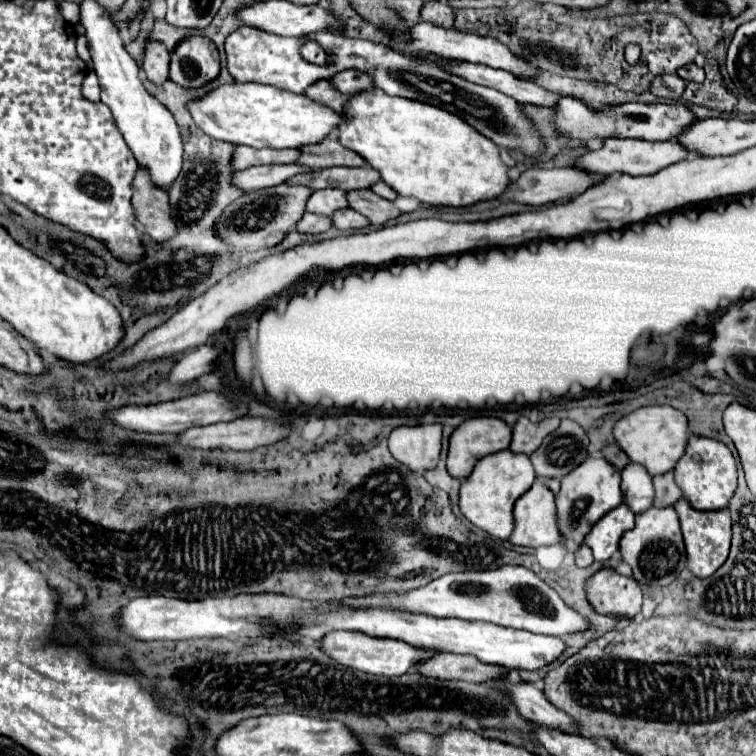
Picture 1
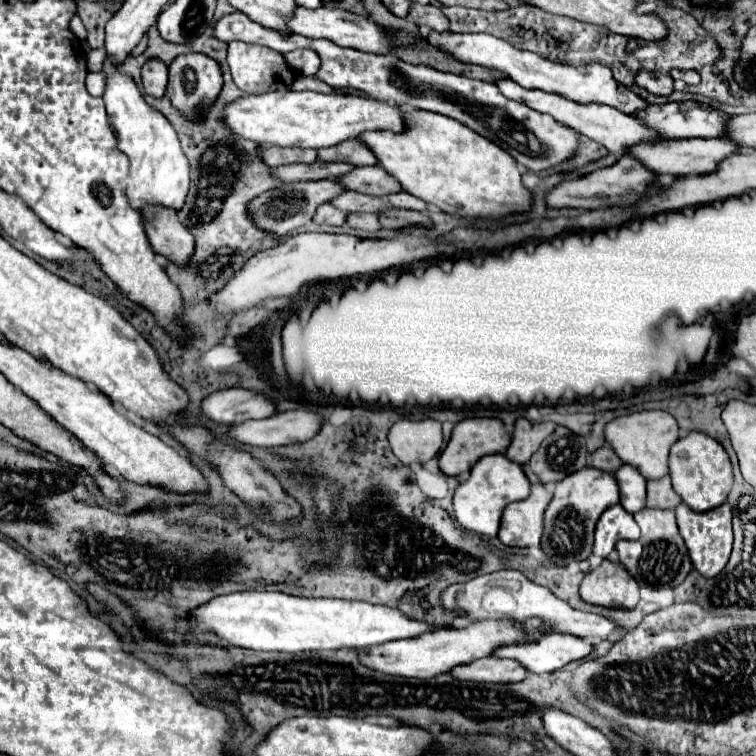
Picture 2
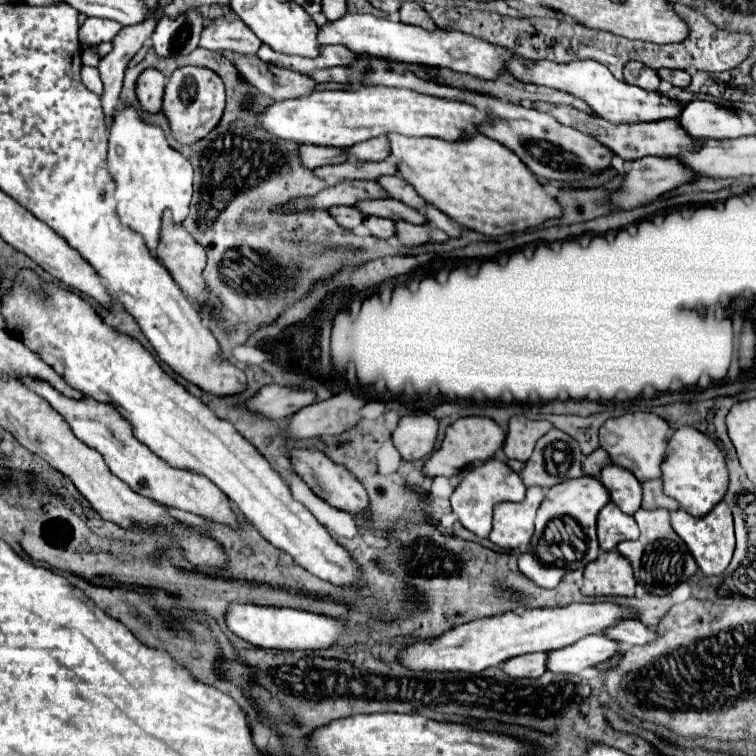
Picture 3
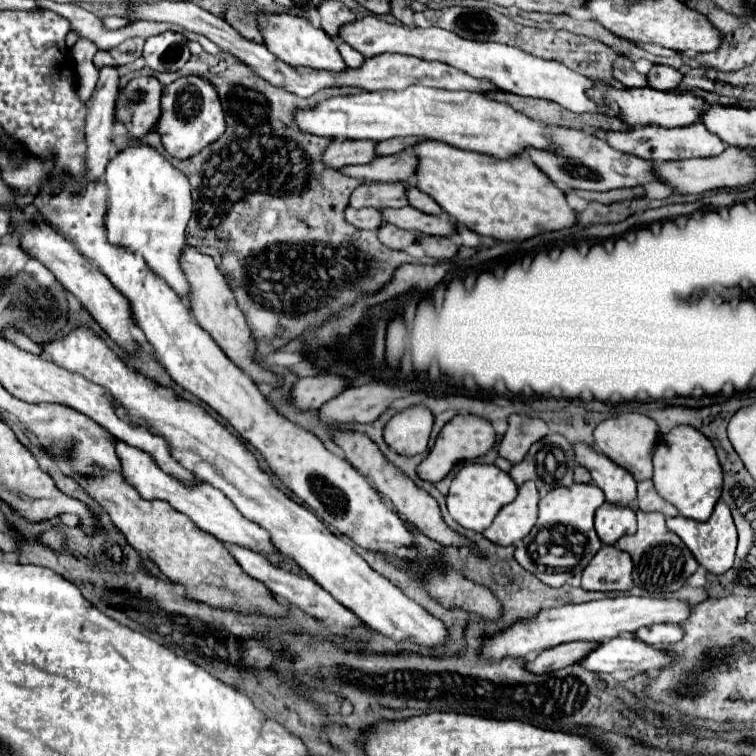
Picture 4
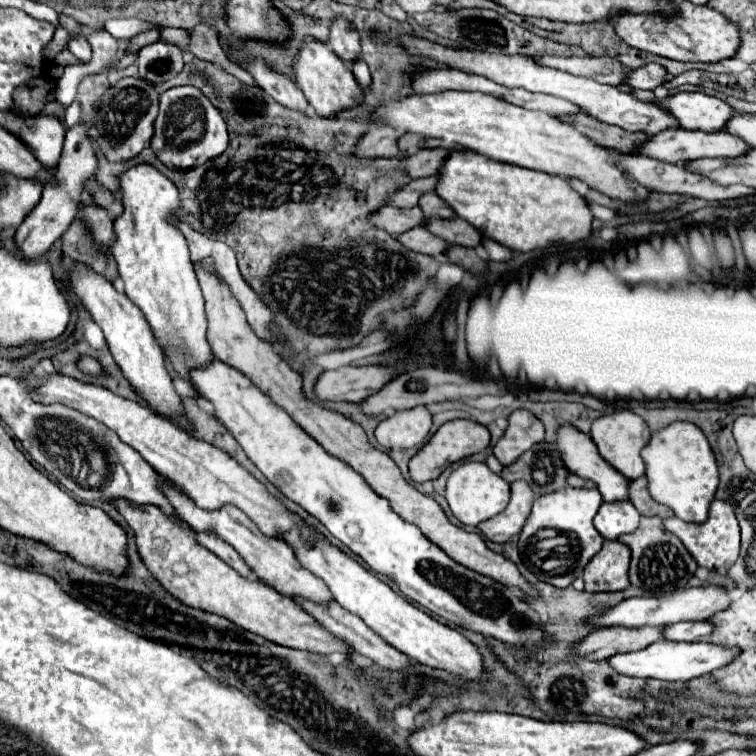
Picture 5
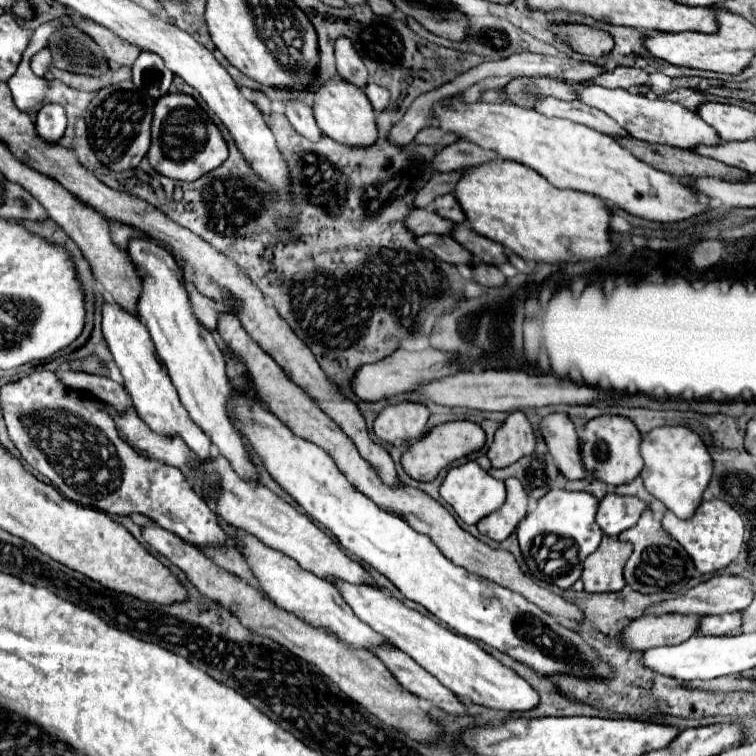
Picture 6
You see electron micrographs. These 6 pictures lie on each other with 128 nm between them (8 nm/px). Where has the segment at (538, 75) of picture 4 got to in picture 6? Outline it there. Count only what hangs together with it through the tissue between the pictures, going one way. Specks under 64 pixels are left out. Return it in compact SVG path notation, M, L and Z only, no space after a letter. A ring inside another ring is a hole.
M586 86L586 88L578 90L578 100L602 110L612 120L616 120L622 128L626 128L630 132L630 136L644 140L644 142L666 144L666 146L690 150L690 152L694 152L700 146L722 144L722 138L716 134L716 130L712 126L708 126L696 112L690 112L676 102L668 102L662 98L650 100L648 96L640 96L640 94L634 94L624 88L610 90L610 88L602 88L602 86Z

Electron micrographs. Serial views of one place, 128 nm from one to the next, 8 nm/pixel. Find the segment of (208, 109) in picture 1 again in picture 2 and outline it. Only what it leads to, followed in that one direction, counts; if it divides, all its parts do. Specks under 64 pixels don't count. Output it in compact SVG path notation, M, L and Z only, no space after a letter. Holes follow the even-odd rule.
M266 92L266 94L246 94L240 100L226 106L224 120L232 134L246 140L258 142L262 146L298 146L298 148L328 148L344 140L358 138L368 130L390 130L402 132L404 112L400 106L380 102L370 96L356 94L320 94L320 92Z

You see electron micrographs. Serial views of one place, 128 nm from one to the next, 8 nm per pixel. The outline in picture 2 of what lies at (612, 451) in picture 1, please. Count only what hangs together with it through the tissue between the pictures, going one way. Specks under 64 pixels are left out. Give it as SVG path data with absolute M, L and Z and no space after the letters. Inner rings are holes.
M604 444L602 448L598 448L596 452L590 454L590 464L602 472L616 472L622 466L622 460L612 452L612 448L608 444Z

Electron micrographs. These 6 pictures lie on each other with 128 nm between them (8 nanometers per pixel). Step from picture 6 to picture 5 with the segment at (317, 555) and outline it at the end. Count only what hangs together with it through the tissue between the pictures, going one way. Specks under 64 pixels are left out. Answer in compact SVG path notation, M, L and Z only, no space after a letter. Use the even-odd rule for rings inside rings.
M64 374L46 376L46 378L48 380L36 390L38 402L42 404L60 402L68 408L74 408L106 424L110 430L114 430L120 436L124 444L140 452L140 456L152 468L156 468L156 472L164 474L170 480L176 480L176 484L184 492L188 492L188 496L194 500L196 506L204 510L220 510L222 506L232 504L238 510L242 510L260 528L264 536L280 538L280 540L284 540L284 534L288 534L292 528L298 526L294 514L276 496L272 496L262 482L258 482L248 470L244 470L224 450L204 440L192 438L188 432L180 430L170 420L156 416L150 408L144 408L132 400L120 398L102 386L86 384Z

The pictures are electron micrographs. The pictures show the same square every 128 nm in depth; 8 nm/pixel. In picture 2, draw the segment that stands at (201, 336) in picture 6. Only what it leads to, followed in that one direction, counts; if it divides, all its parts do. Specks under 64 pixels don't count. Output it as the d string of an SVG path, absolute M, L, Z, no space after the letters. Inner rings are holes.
M104 62L106 72L106 112L110 128L116 132L118 150L124 152L130 160L128 178L126 178L126 198L136 212L142 212L144 206L160 204L168 208L182 208L188 188L190 188L190 164L184 156L176 130L172 124L154 108L150 108L136 82L128 74L120 74L120 68Z

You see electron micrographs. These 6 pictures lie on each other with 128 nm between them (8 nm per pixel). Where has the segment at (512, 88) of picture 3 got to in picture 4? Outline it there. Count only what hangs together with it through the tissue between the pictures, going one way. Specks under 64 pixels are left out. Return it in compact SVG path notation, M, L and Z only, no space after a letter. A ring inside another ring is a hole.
M498 92L498 94L490 94L492 98L510 104L512 108L516 108L518 112L532 116L548 126L562 126L562 128L576 128L576 130L584 130L584 128L594 128L594 130L632 130L632 126L622 124L622 120L618 118L608 118L608 116L600 116L600 114L576 114L568 112L566 108L556 106L556 102L550 100L540 100L540 98L524 98L518 94L510 94L510 92Z

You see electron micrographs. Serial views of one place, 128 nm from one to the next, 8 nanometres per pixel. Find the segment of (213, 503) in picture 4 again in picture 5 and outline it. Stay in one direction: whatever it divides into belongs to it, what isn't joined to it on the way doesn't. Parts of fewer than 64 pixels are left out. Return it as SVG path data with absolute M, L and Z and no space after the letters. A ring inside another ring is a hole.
M164 488L168 490L168 500L176 506L178 514L182 516L184 522L188 522L194 530L198 532L214 532L218 538L226 540L228 544L234 546L234 550L244 558L244 562L248 564L248 568L254 570L254 574L258 576L260 582L268 584L270 588L274 588L278 594L282 596L288 596L288 598L304 598L304 600L312 600L316 604L330 604L334 602L334 596L330 592L330 588L324 584L324 580L320 580L318 576L314 576L310 570L306 570L294 550L282 542L282 540L276 540L276 538L268 538L264 536L256 524L252 524L252 520L248 516L244 516L244 512L240 512L238 508L234 506L226 506L222 510L216 510L216 512L208 512L208 510L202 510L198 508L188 496L176 492L176 488Z

